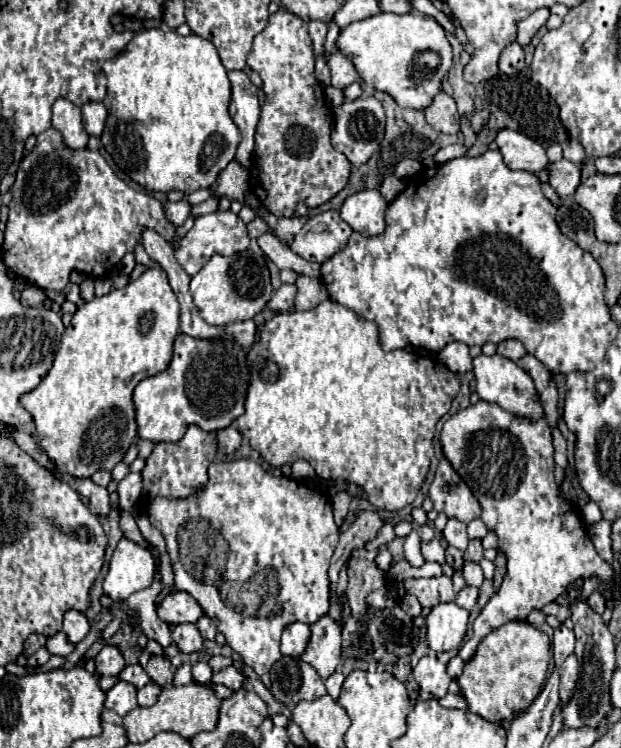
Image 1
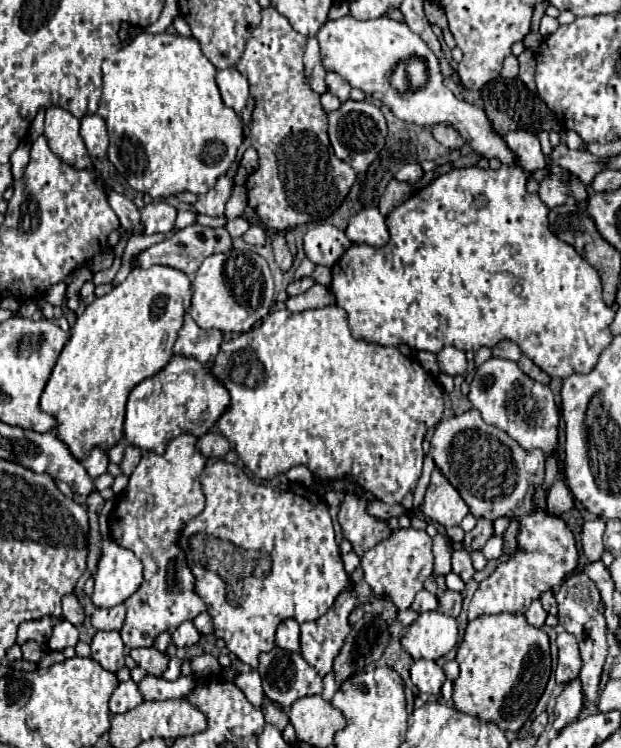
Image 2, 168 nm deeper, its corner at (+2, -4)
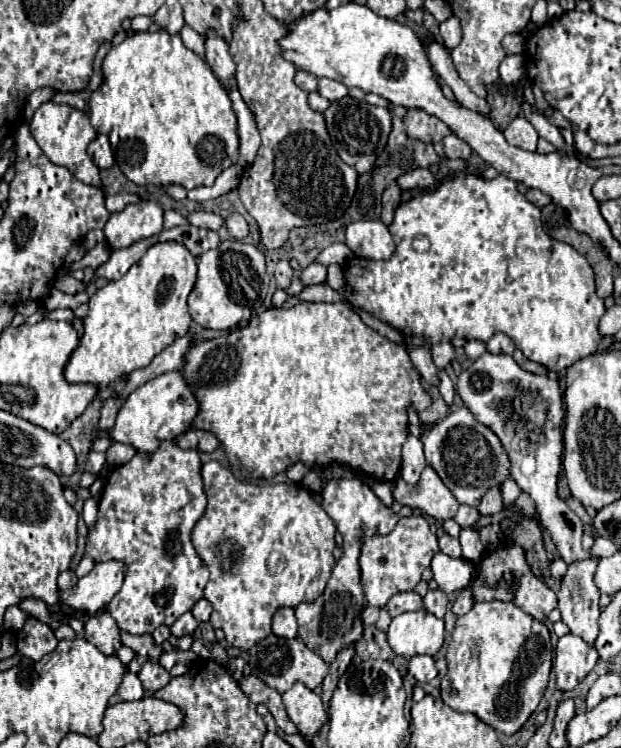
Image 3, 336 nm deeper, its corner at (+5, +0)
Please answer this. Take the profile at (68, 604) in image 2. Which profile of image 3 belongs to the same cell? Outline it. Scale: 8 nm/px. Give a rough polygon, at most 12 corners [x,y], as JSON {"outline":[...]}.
{"outline":[[65,570],[57,576],[61,590],[73,588],[77,576],[73,570]]}

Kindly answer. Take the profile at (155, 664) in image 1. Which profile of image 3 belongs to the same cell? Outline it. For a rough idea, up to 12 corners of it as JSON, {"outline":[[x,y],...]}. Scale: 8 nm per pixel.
{"outline":[[121,632],[121,642],[143,660],[159,660],[151,634]]}

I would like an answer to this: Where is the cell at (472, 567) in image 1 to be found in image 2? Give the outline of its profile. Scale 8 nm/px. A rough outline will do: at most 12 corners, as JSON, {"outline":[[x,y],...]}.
{"outline":[[466,550],[452,552],[452,572],[464,584],[472,582],[474,570]]}

